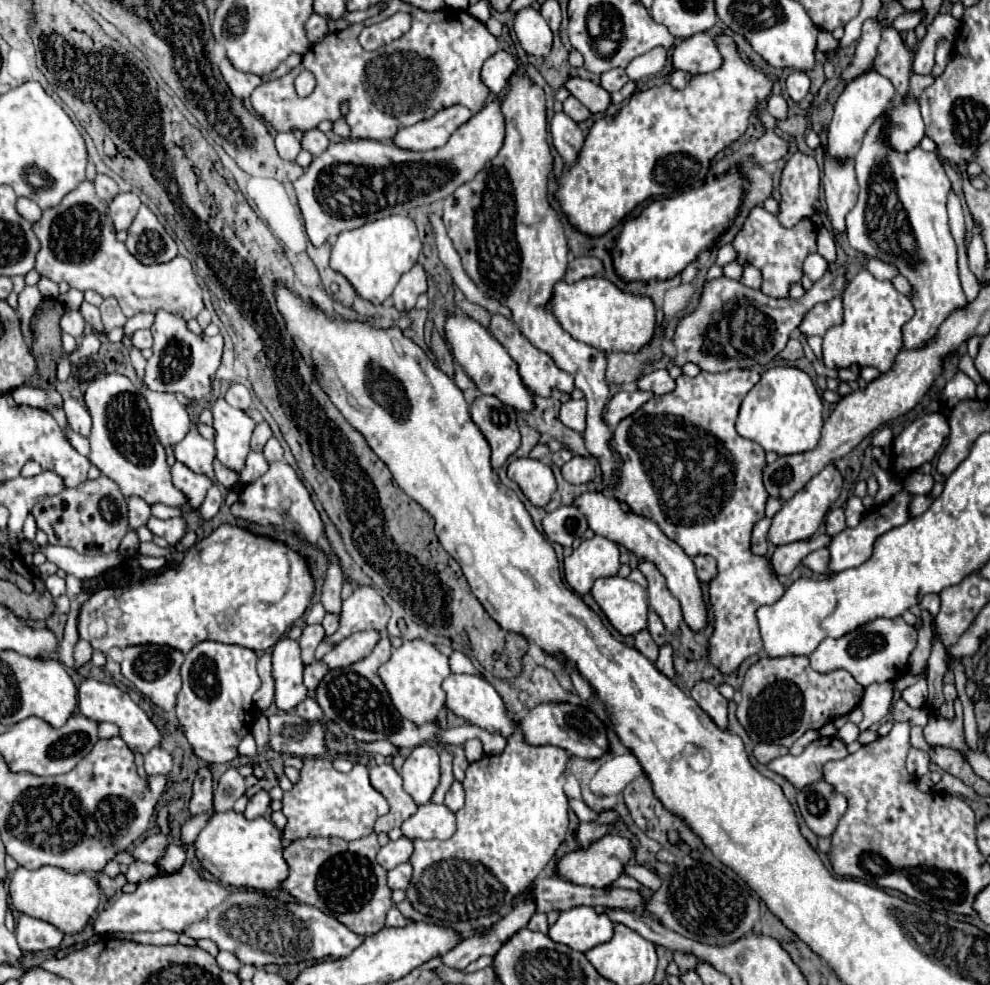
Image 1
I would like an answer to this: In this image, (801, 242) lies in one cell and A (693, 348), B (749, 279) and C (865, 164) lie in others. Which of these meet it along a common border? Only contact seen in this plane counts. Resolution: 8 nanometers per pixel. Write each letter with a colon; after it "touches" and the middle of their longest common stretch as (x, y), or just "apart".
A: touches (772, 296)
B: touches (760, 271)
C: apart

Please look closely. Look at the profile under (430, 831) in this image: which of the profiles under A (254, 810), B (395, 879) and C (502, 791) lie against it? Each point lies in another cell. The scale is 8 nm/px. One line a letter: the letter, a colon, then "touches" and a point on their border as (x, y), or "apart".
A: apart
B: apart
C: touches (440, 839)

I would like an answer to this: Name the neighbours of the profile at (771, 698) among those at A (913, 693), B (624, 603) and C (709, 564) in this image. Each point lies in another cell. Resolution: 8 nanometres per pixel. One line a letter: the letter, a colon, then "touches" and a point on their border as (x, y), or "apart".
A: apart
B: apart
C: apart

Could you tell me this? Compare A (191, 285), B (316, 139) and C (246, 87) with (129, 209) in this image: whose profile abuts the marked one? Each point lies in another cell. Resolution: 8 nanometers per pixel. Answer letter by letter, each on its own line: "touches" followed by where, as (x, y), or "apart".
A: touches (110, 217)
B: apart
C: apart

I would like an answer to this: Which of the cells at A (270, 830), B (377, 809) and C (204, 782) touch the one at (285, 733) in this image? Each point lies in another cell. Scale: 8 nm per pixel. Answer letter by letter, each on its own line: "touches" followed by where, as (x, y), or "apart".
A: apart
B: touches (314, 756)
C: apart

